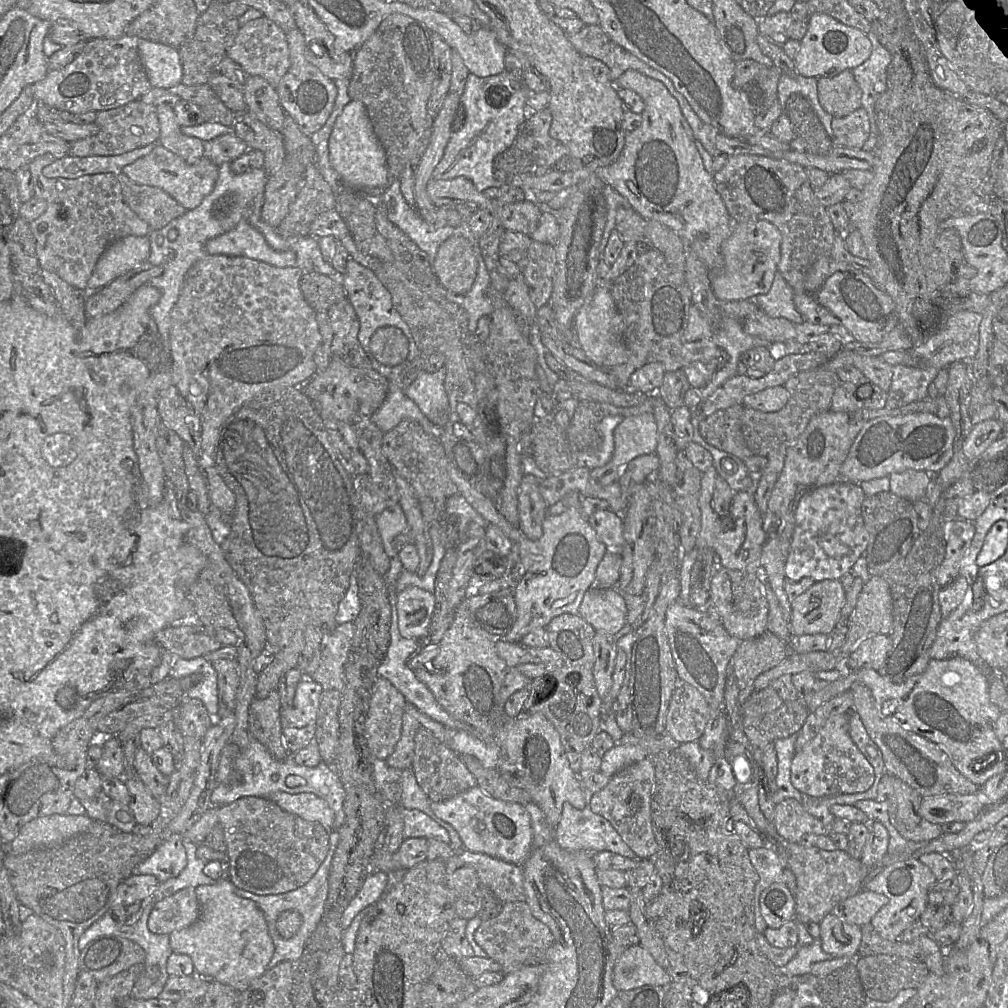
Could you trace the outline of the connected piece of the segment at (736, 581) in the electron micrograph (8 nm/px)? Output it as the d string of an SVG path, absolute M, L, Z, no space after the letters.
M721 567L712 579L713 606L718 611L725 629L741 641L756 638L767 631L769 604L765 583L762 574L747 573L725 567Z

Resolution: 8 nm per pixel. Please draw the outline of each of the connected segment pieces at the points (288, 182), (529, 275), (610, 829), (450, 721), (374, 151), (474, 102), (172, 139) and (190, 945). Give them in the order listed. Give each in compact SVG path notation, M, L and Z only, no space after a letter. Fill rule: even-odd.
M290 116L285 117L283 136L286 140L287 154L285 156L285 162L282 164L281 171L278 172L277 177L270 186L265 188L265 203L263 206L262 214L263 218L266 219L273 228L276 228L286 217L291 204L293 203L296 195L299 192L300 187L303 184L303 178L307 167L311 164L316 164L316 148L312 142L311 137L305 135L300 129L299 125Z
M532 241L524 257L516 264L528 286L529 296L534 306L539 309L549 304L556 264L554 247Z
M587 792L587 804L584 809L578 810L569 802L562 807L559 824L554 830L554 839L559 846L568 851L586 851L599 853L603 851L613 852L630 859L638 859L637 854L623 841L613 825L602 816L595 814L590 809L590 792Z
M398 554L391 556L391 566L388 572L385 574L385 583L388 591L388 599L392 609L392 619L391 619L391 640L389 648L387 651L384 663L379 668L379 675L387 679L396 690L403 696L405 701L417 705L422 711L424 711L433 720L438 721L446 728L450 729L461 729L464 731L470 731L471 728L466 724L459 723L455 721L449 713L443 708L443 706L438 702L432 691L416 677L416 671L414 671L410 666L409 662L412 657L421 648L421 641L418 639L405 638L400 634L398 627L398 613L397 613L397 592L396 592L396 581L402 572L401 564L398 560Z
M351 101L337 118L329 139L330 162L342 182L353 190L386 189L392 178L384 146L374 133L366 106Z
M503 71L502 73L486 78L480 78L474 74L469 74L465 89L460 95L464 122L460 129L453 132L446 146L444 155L433 171L432 178L436 180L451 180L457 177L465 177L471 180L475 188L483 193L491 187L501 188L506 185L495 179L495 158L514 146L515 139L520 132L520 127L526 122L526 100L529 92L522 88L512 91L512 82L522 81L519 71Z
M173 107L157 108L161 121L161 145L181 157L188 164L206 158L205 143L182 132Z
M227 876L211 885L199 885L195 888L195 893L200 907L199 917L189 927L169 934L172 952L188 955L194 965L194 974L226 985L234 981L253 981L265 973L275 948L265 915L258 905L250 899L238 896L236 886Z

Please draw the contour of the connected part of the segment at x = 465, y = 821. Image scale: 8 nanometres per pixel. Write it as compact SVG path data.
M475 786L450 799L431 802L432 813L458 834L463 850L486 854L514 865L523 865L533 850L530 814L524 805L493 798Z

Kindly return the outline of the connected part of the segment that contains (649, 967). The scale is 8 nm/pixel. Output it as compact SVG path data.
M639 944L628 947L614 966L613 984L618 992L645 985L668 987L670 983L667 969Z

